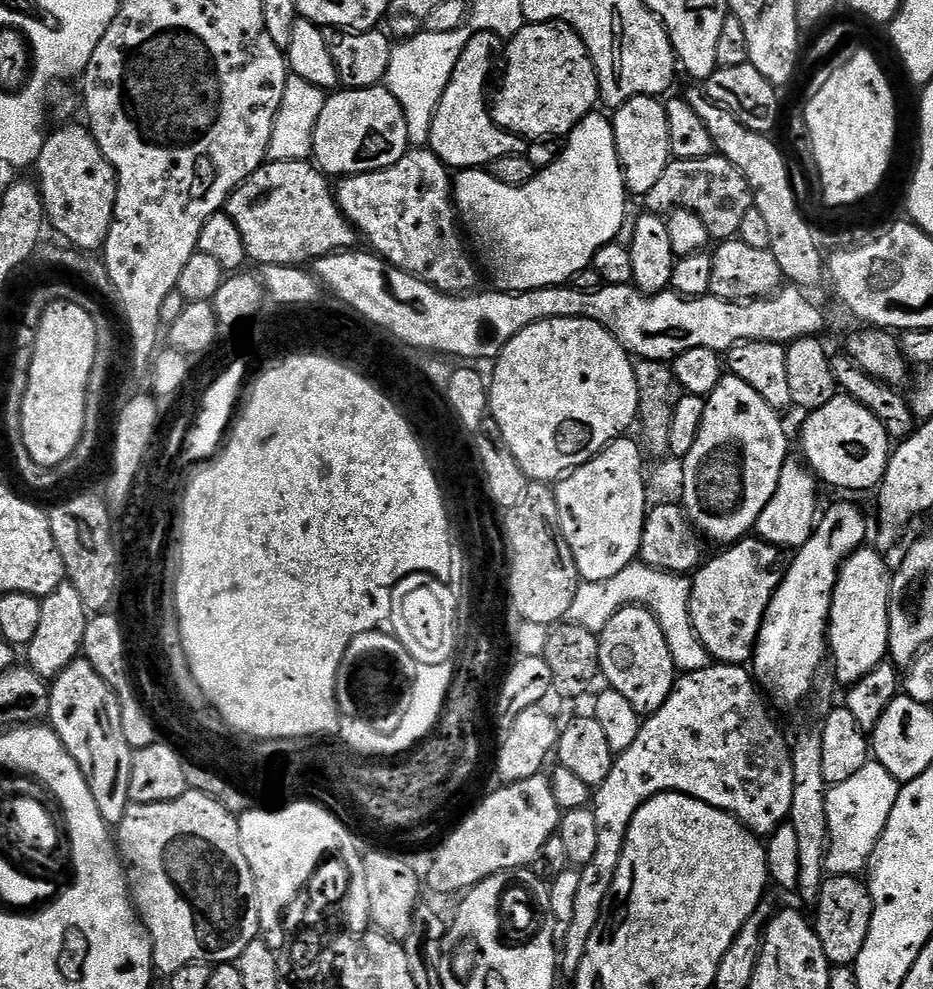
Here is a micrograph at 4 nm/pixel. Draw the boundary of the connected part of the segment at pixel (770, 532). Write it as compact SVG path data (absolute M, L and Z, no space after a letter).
M789 458L782 466L782 474L778 474L778 490L774 490L774 498L766 502L766 510L758 514L754 532L759 539L772 544L781 550L799 550L815 530L818 523L818 511L820 496L816 493L818 481L812 475L811 468L800 458Z

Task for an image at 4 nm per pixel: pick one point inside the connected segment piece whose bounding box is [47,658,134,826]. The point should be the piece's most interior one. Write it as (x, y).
(84, 711)

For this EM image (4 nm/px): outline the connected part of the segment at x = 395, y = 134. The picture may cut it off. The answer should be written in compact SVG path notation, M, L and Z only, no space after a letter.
M383 86L333 91L326 106L322 106L318 126L314 126L314 164L329 178L357 176L389 168L409 150L406 114L402 114L398 98Z

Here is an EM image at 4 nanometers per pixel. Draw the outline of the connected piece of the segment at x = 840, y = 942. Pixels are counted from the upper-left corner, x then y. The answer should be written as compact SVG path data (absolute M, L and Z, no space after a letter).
M828 876L814 905L814 911L814 927L822 942L822 950L826 950L828 963L833 966L855 965L858 954L862 954L862 946L866 943L872 917L872 894L868 891L867 883L854 876Z

